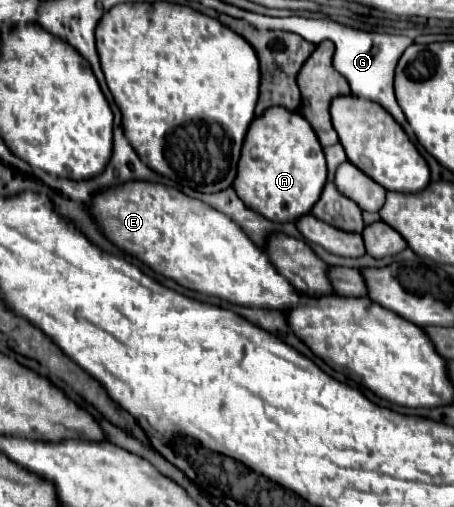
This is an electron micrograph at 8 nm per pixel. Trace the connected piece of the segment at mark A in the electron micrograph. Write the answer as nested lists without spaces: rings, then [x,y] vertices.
[[[271,107],[261,117],[255,117],[251,121],[245,143],[243,143],[239,167],[237,167],[237,179],[233,183],[233,189],[239,193],[241,201],[249,209],[263,213],[263,217],[277,223],[295,223],[303,215],[311,213],[313,205],[321,197],[325,183],[327,183],[327,165],[325,165],[323,147],[319,145],[315,131],[311,129],[309,121],[305,121],[303,115],[281,109],[281,107]]]

